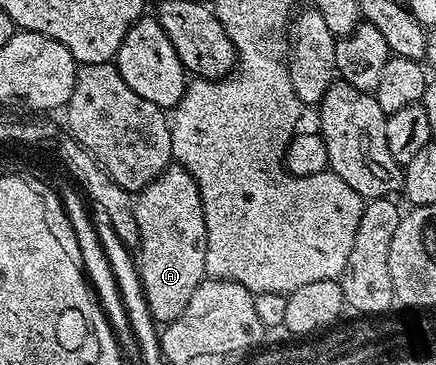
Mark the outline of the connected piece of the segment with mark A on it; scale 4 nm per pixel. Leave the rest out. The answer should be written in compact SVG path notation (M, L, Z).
M179 165L168 166L149 186L138 192L135 227L139 230L137 266L145 301L156 324L176 320L189 305L193 289L207 275L207 226L203 216L203 198L190 171Z

